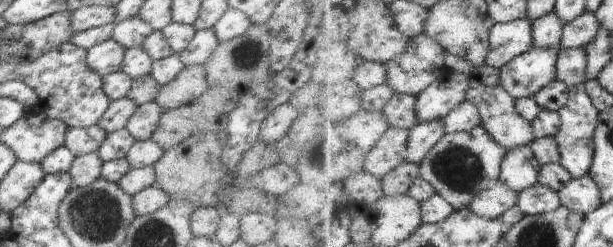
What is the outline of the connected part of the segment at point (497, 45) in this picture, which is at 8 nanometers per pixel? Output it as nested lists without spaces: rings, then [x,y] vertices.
[[[521,19],[509,23],[496,23],[492,28],[492,51],[487,64],[500,69],[509,60],[531,52],[534,47],[534,21]]]

